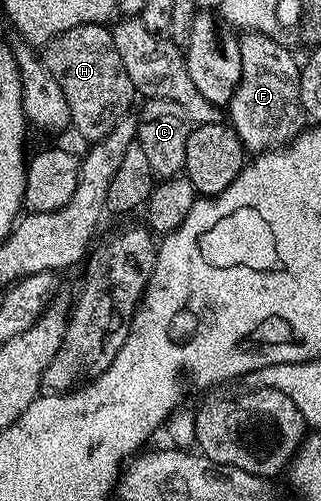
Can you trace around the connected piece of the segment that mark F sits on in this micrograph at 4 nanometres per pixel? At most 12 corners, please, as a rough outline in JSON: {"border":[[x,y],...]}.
{"border":[[240,38],[228,122],[250,152],[304,129],[300,62]]}

